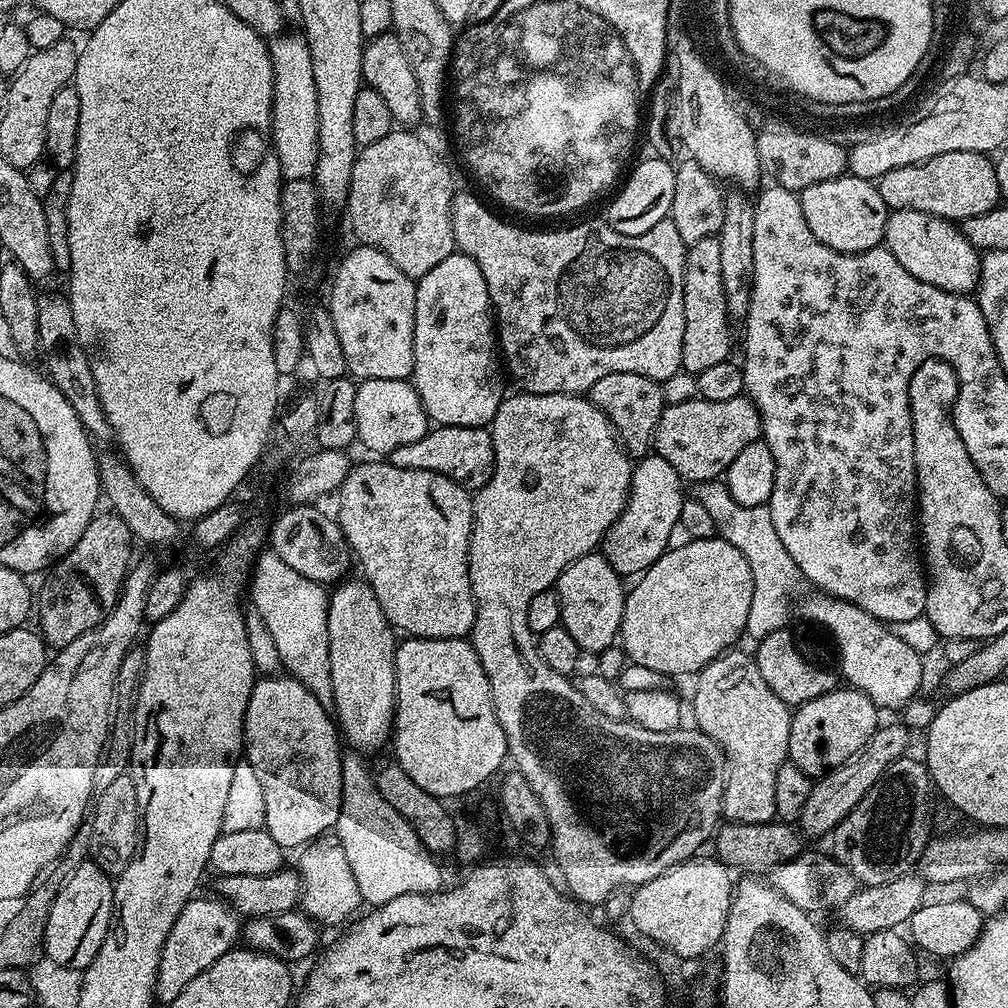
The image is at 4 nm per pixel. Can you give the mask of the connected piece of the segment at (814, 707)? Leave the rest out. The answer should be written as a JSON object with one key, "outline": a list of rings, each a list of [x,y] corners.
{"outline":[[[838,686],[833,692],[822,694],[822,698],[799,705],[792,712],[788,760],[808,776],[819,778],[866,747],[881,723],[879,715],[875,702],[851,686]]]}

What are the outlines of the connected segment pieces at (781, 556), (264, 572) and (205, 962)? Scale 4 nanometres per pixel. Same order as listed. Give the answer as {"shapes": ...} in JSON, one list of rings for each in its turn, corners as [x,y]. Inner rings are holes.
{"shapes":[[[[720,480],[703,481],[695,488],[697,488],[694,492],[695,499],[706,507],[712,520],[716,522],[716,529],[721,539],[730,542],[738,549],[750,566],[751,604],[745,633],[748,638],[752,637],[753,641],[759,642],[762,638],[766,638],[767,634],[772,634],[774,630],[789,623],[787,620],[790,614],[790,600],[798,582],[800,583],[797,564],[775,533],[774,522],[771,521],[767,505],[752,507],[734,502],[728,488]]],[[[279,562],[271,563],[257,563],[251,569],[250,601],[258,606],[262,619],[274,638],[280,663],[286,669],[287,675],[302,682],[302,686],[306,686],[306,690],[310,690],[310,694],[314,694],[324,708],[335,709],[328,645],[329,593],[325,585],[315,584],[310,578],[302,578],[298,570],[290,570],[290,566]]],[[[202,896],[189,900],[182,914],[178,914],[178,922],[174,922],[166,938],[166,946],[162,946],[155,995],[159,1003],[161,1000],[161,1005],[167,1006],[174,1002],[174,998],[178,998],[178,994],[182,994],[182,990],[186,990],[186,986],[190,986],[190,982],[194,982],[194,978],[202,974],[202,970],[214,966],[214,962],[218,962],[222,954],[237,947],[241,939],[242,920],[236,909],[219,898]]]]}

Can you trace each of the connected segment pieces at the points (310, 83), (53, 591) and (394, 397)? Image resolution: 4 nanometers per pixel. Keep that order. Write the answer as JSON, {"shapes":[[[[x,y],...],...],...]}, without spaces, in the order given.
{"shapes":[[[[281,34],[271,41],[274,94],[272,95],[272,135],[273,148],[278,154],[280,175],[284,180],[312,180],[318,162],[318,94],[314,90],[314,66],[310,62],[308,41],[303,35]]],[[[111,510],[103,512],[93,516],[86,530],[82,530],[82,538],[78,538],[74,547],[52,565],[47,573],[48,581],[41,586],[40,592],[38,588],[38,616],[40,612],[38,631],[53,649],[64,648],[70,642],[74,642],[74,638],[97,628],[104,621],[106,613],[120,599],[120,589],[124,587],[124,578],[134,560],[132,557],[134,537],[122,517]]],[[[374,378],[359,381],[354,394],[354,418],[356,439],[361,445],[364,443],[372,454],[387,454],[398,450],[398,446],[418,442],[418,438],[422,438],[430,430],[422,398],[416,393],[416,385],[408,380]]]]}

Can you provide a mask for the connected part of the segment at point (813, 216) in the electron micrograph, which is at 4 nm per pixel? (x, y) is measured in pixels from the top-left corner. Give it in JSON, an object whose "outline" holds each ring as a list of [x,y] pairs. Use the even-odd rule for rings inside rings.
{"outline":[[[858,177],[830,178],[824,182],[814,182],[814,186],[806,186],[798,195],[802,202],[802,214],[806,214],[806,223],[809,224],[810,231],[814,233],[814,238],[830,246],[830,250],[865,252],[884,244],[884,231],[890,210],[886,202],[882,202],[880,189],[873,181]]]}

